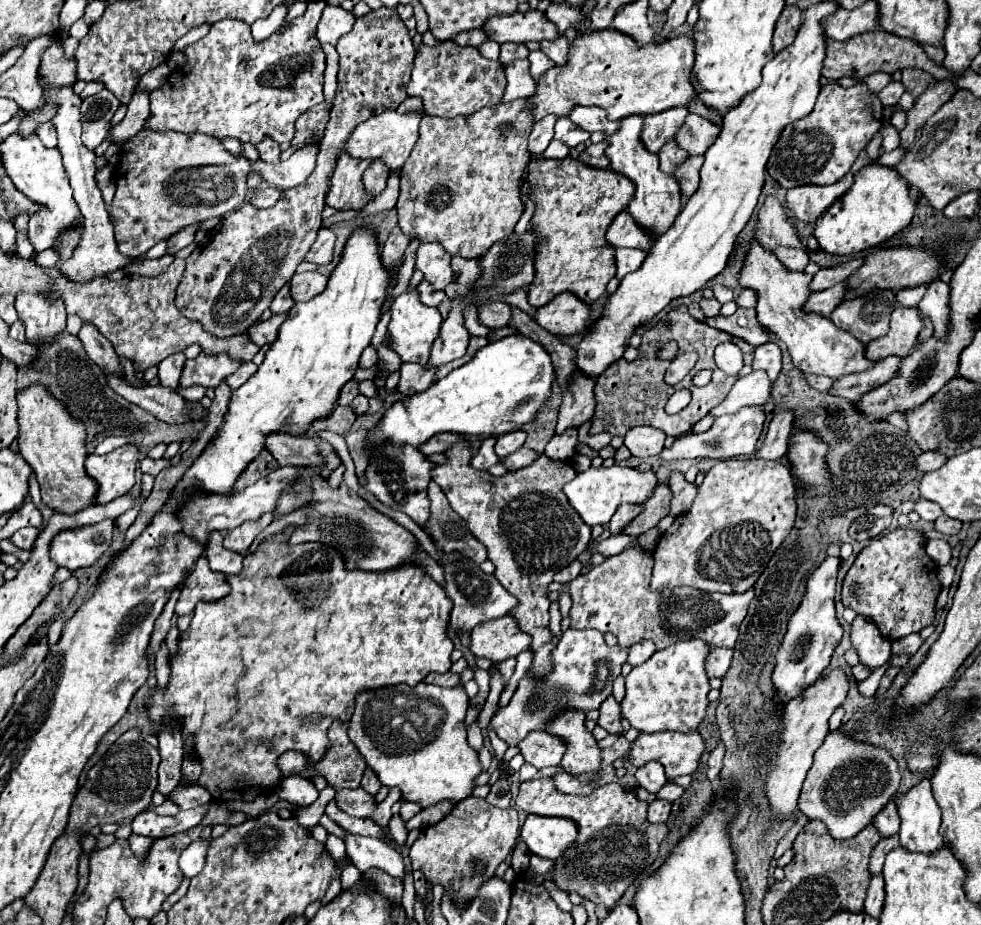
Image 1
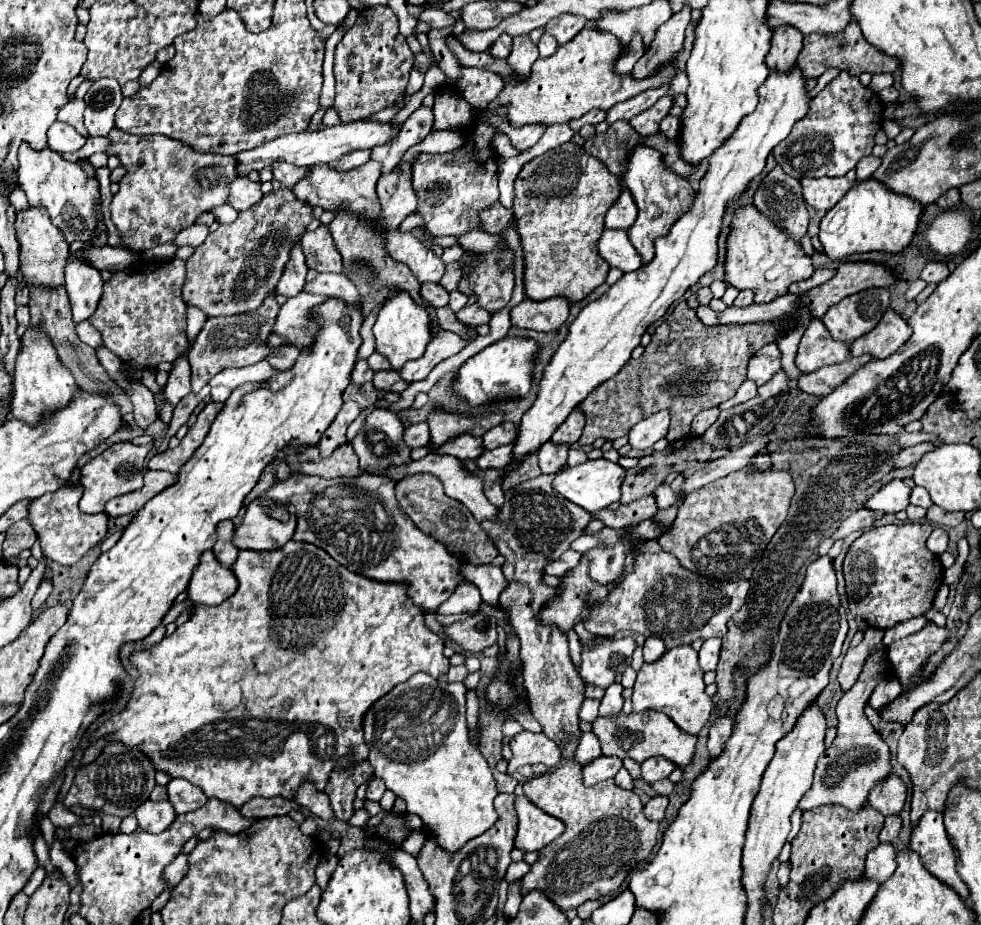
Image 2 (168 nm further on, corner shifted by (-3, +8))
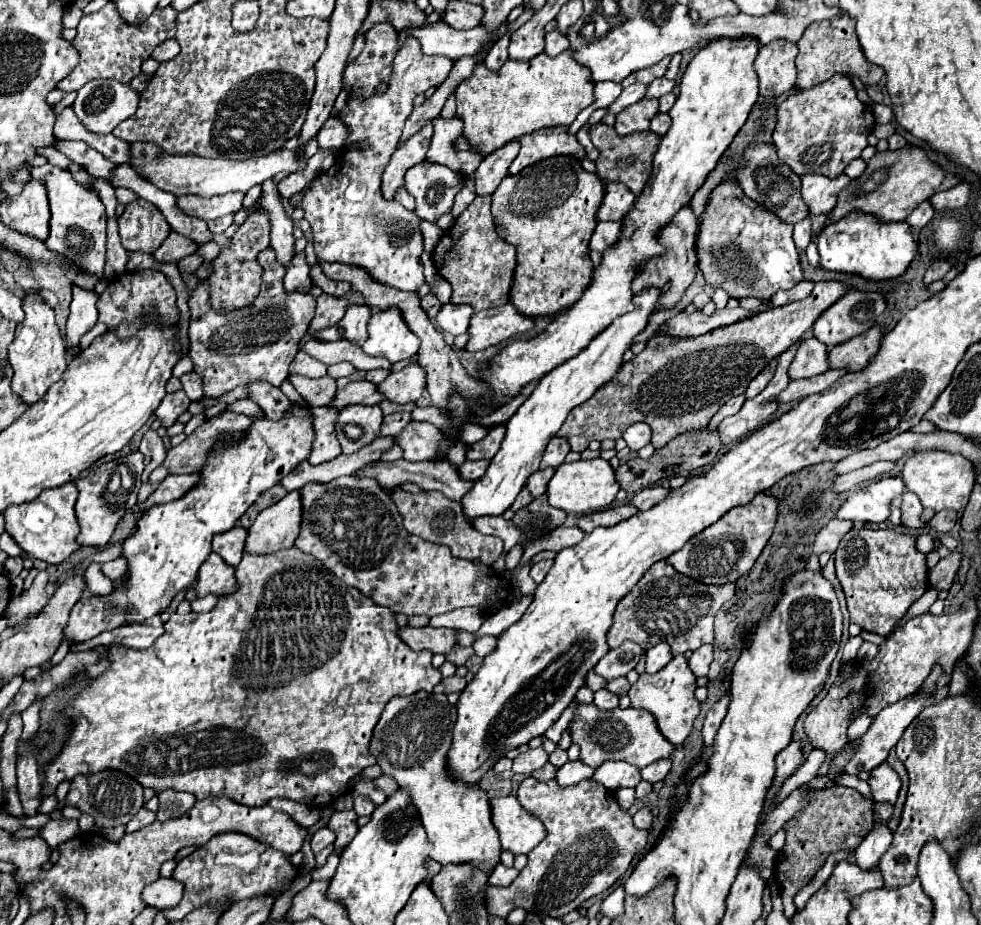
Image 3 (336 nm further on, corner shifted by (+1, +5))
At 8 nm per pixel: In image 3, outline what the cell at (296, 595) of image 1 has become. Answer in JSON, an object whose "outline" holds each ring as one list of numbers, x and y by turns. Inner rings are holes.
{"outline":[[290,547,288,551,278,551,276,555,250,555,246,553,236,567,236,581,240,589,232,595,222,595,218,605,206,613,196,615,194,611,188,615,174,613,166,621,166,633,156,639,156,643,148,649,126,649,120,645,108,647,110,667,96,677,86,689,82,689,66,707,64,715,72,721,72,731,62,747,62,751,44,765,44,783,40,797,54,795,56,787,62,781,72,781,76,775,90,775,106,769,122,771,136,779,142,787,150,787,156,793,166,789,192,793,196,799,206,799,212,795,226,795,236,803,248,807,262,807,274,797,286,797,298,803,306,803,312,807,332,805,340,795,348,791,348,781,358,777,366,767,376,765,376,759,370,755,370,741,376,723,392,697,414,695,418,691,432,693,432,689,442,681,438,669,430,665,430,651,412,651,400,643,396,635,398,625,394,621,394,613,386,607,372,603,372,599,360,595,354,587,348,587,342,579,332,575,332,571,312,559,312,555,302,553,298,547]]}

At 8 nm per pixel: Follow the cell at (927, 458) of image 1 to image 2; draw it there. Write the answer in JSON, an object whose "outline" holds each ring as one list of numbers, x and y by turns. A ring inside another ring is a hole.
{"outline":[[924,442,924,444,916,444,916,446,910,446,910,448,904,448,900,452,900,456,896,456,894,464,896,468,904,468,904,466,916,466,920,462,920,458,926,454,926,452,932,452,936,448,936,444,932,442]]}

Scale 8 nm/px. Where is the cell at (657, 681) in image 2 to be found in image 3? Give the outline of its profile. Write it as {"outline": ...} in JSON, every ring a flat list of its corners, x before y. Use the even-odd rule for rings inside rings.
{"outline":[[678,655,672,659,672,663,668,663,668,667,664,667,664,671,658,671,654,675,650,673,640,675,640,679,630,687,628,695,632,699,632,707,650,711,658,723,660,733,672,745,680,745,692,731,692,723,700,713,700,703,694,697,694,689,696,689,696,677,688,671,686,657]]}

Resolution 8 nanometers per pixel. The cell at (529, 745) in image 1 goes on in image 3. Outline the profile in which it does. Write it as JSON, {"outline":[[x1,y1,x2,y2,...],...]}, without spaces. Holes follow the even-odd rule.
{"outline":[[540,747,540,749,528,749,524,753,520,753,516,759,514,759,514,767,512,771,514,773,522,773,522,775,530,775,532,771,540,769,542,765,548,763,548,753]]}

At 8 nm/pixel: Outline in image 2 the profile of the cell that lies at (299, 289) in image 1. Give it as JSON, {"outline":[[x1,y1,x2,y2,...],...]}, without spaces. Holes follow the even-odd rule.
{"outline":[[334,272,316,274,314,280,304,284,304,292,320,294,320,296,336,296,336,298,342,298,344,302,362,304,362,296,356,290,356,286,346,276,334,274]]}

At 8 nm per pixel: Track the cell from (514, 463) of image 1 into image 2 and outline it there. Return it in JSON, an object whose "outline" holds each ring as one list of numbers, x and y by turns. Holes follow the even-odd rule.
{"outline":[[506,444,506,446,500,446,496,450,488,450,484,452,476,464,486,470,486,468,498,468,498,470,504,470,508,466,508,462,512,462,512,444]]}

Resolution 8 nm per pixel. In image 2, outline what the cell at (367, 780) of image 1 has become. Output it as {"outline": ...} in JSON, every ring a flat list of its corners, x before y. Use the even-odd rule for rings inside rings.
{"outline":[[372,778,370,782,368,782,368,790,366,790,366,798,368,800,380,800,382,798,382,794,384,794,384,782,380,780,380,778]]}

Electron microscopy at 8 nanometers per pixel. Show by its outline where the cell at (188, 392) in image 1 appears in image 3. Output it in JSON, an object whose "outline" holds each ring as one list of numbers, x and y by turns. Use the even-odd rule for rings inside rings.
{"outline":[[250,383,250,399,260,405,266,419,270,421,282,419,292,407,288,397,280,389,268,387,268,383]]}

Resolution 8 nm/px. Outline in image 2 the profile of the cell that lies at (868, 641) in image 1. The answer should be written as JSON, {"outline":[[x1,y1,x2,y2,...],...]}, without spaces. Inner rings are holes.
{"outline":[[886,646,868,654,856,684,840,698,840,702,836,706,838,734,836,734,834,742,818,758,814,782,812,782,810,790,802,796,802,800,798,804,800,810,812,810,812,808,826,806,826,804,840,804,846,810,856,812,866,804,870,790,892,774,890,748,888,748,886,740,882,738,882,734,876,732,874,726,864,716,864,706,866,706,872,690,878,686,878,682,884,680,886,664,888,664]]}

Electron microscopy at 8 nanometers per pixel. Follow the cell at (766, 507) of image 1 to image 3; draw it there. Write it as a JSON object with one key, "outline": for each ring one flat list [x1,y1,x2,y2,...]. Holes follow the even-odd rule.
{"outline":[[760,493,746,507,734,507,720,521,704,529,700,535,692,537,678,553,670,555,666,561,682,575,698,579,706,585,736,583,736,579,752,569,760,557,764,545,768,543,778,515,778,499,768,493]]}

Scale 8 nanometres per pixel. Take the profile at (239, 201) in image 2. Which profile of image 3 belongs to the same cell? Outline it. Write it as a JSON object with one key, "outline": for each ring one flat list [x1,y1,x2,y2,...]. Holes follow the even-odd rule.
{"outline":[[224,193,212,199,196,199,196,195,176,197,176,205,190,217,198,217,204,221,218,219,228,213,236,213,242,209,244,193]]}

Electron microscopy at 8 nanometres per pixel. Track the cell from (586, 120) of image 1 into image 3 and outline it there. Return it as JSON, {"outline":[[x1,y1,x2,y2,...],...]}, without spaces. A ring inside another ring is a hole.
{"outline":[[660,77,660,79,656,79,654,83,650,83,648,85,648,95,646,97,652,97,652,99,660,99,662,95,666,95,666,93,670,93,672,89,674,89,674,81,670,81,670,79,666,79,666,77]]}

